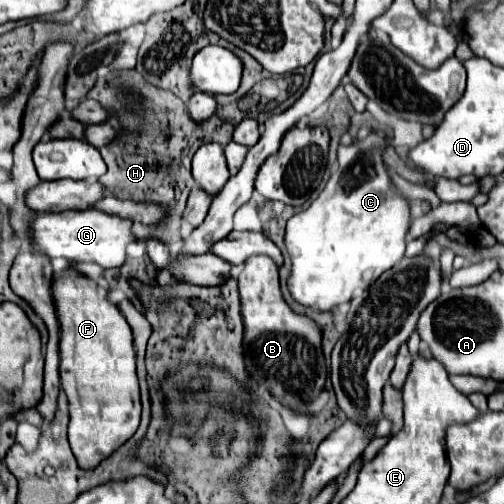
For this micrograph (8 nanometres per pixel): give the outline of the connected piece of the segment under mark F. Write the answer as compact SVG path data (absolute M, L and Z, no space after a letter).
M74 270L62 272L52 284L52 296L60 320L60 378L62 390L70 406L68 440L76 460L82 468L94 468L100 460L108 458L120 444L124 444L140 424L140 392L134 364L132 330L120 310L106 300L106 290L94 280L78 276Z

